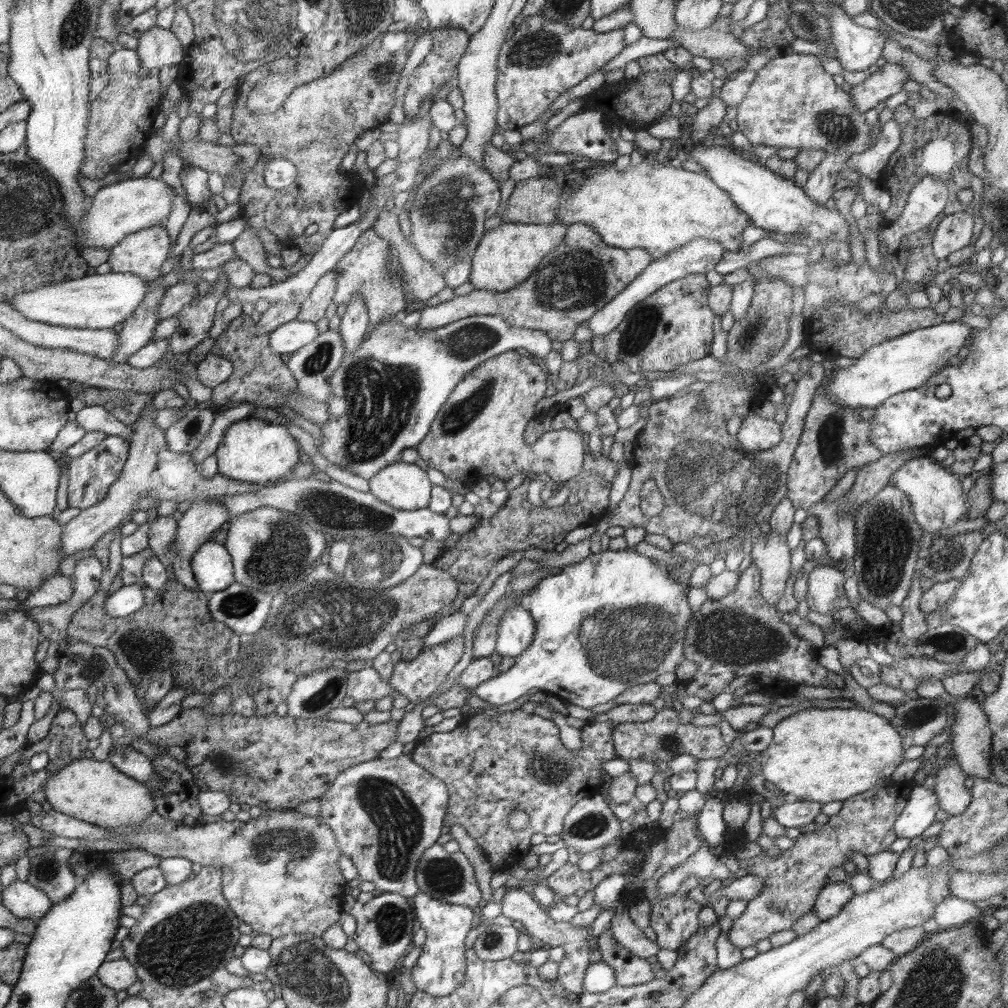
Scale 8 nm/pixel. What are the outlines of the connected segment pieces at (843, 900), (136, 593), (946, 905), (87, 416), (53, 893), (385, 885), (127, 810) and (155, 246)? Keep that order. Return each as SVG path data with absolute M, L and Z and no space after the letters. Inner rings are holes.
M844 881L828 883L828 886L819 892L819 898L816 899L812 909L816 911L820 921L825 921L839 913L854 895L854 890L850 884Z
M142 583L122 585L104 601L104 609L112 618L120 617L123 620L136 611L143 610L144 606L147 606L147 600Z
M950 896L936 907L935 920L940 926L939 930L946 930L978 919L981 914L984 914L984 910L976 906L975 903Z
M86 404L77 414L74 414L74 418L86 429L86 432L100 431L128 440L134 431L134 426L116 419L116 416L102 405Z
M56 847L56 850L46 850L44 854L30 857L28 884L43 889L55 903L68 898L77 884L71 874L70 856L72 851L69 849Z
M401 755L390 760L375 759L356 764L342 772L331 784L330 790L320 797L320 818L332 828L343 854L353 860L358 880L374 882L374 886L384 893L398 892L400 896L414 899L420 891L420 859L442 834L442 820L450 808L450 798L450 789L444 781L426 772L410 755Z
M91 755L64 765L54 775L47 776L44 792L55 812L82 820L98 827L136 827L156 812L155 796L143 781L116 769L107 760L98 762Z
M164 226L150 227L129 235L109 252L111 273L131 273L148 282L156 281L170 252L170 238Z

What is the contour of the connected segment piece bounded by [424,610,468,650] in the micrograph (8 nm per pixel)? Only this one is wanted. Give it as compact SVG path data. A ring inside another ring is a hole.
M460 610L457 613L441 615L430 631L424 637L424 650L437 649L437 647L450 639L460 635L464 636L468 615Z

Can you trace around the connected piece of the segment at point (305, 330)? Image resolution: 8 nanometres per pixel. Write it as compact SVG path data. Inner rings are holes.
M296 318L270 332L269 341L274 353L292 354L314 342L319 335L320 330L316 324L302 322Z

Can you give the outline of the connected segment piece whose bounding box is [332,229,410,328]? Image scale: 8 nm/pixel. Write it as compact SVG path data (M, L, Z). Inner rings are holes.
M373 229L366 230L356 242L356 245L353 247L348 255L342 258L334 269L333 274L335 275L335 284L336 284L336 294L334 295L334 302L337 306L340 305L341 302L344 302L346 306L348 304L346 302L350 301L352 296L352 292L358 290L362 290L364 297L364 305L366 305L366 310L368 311L369 316L369 324L371 328L374 328L382 322L384 319L390 319L394 317L402 317L408 309L408 298L404 295L404 288L400 282L400 278L396 276L396 273L390 273L387 270L387 265L385 264L385 260L387 260L387 256L389 256L389 248L387 246L388 242L383 238L378 236Z

